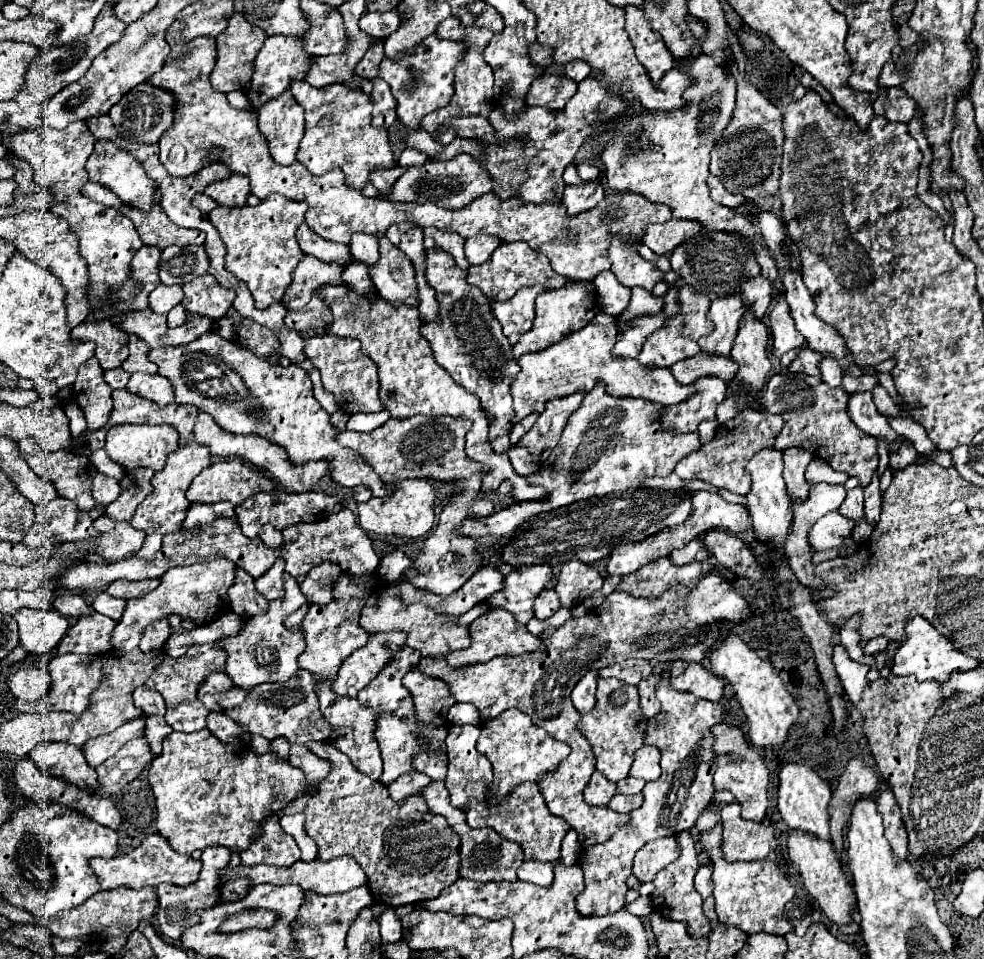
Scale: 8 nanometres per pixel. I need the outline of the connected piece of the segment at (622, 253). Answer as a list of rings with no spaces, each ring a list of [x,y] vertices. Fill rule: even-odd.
[[[620,235],[610,237],[608,259],[612,263],[612,273],[624,287],[642,287],[652,291],[652,287],[660,279],[664,279],[666,283],[674,283],[678,279],[678,273],[670,271],[664,275],[652,263],[644,261],[638,251]]]

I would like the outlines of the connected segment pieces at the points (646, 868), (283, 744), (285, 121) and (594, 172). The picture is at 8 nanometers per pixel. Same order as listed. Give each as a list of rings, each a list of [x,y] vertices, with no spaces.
[[[662,837],[646,843],[634,857],[634,877],[640,881],[652,881],[660,869],[670,865],[678,857],[676,837]]]
[[[274,739],[270,741],[270,755],[274,755],[276,759],[286,759],[290,753],[290,743],[288,739]]]
[[[290,89],[262,105],[258,111],[258,129],[268,139],[276,163],[296,163],[296,151],[304,133],[304,109],[294,101]]]
[[[588,162],[581,163],[580,167],[577,167],[577,171],[583,181],[594,181],[600,174],[598,167]]]

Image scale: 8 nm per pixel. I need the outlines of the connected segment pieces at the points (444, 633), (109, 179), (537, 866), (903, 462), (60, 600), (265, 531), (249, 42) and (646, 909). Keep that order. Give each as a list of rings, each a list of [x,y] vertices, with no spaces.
[[[382,583],[366,601],[366,607],[360,613],[360,627],[370,633],[388,633],[388,631],[404,631],[406,645],[420,651],[424,657],[442,657],[454,649],[466,649],[470,645],[468,627],[454,625],[456,617],[442,617],[434,613],[426,605],[402,605],[400,593],[396,591],[396,583]]]
[[[96,141],[92,155],[86,161],[86,171],[88,171],[88,179],[94,183],[100,183],[104,187],[108,187],[112,193],[116,193],[120,197],[122,203],[126,205],[134,205],[138,209],[150,209],[150,205],[154,201],[158,201],[154,197],[156,193],[156,185],[154,181],[148,181],[142,165],[126,151],[118,149],[116,145],[112,145],[110,141]]]
[[[524,861],[522,867],[518,869],[518,879],[546,887],[552,881],[552,871],[554,871],[554,865],[550,865],[550,863]]]
[[[904,443],[904,445],[898,449],[898,453],[890,457],[890,467],[892,467],[892,471],[896,471],[896,469],[900,469],[900,467],[906,467],[906,465],[914,463],[916,457],[918,457],[918,451],[912,449],[912,447],[906,447],[906,443]]]
[[[66,593],[66,595],[56,597],[52,607],[58,613],[62,613],[64,617],[72,617],[72,619],[80,619],[80,617],[86,617],[86,615],[94,613],[94,609],[88,605],[86,597],[82,597],[82,595],[76,597],[76,593]]]
[[[264,525],[264,527],[260,529],[258,537],[260,537],[264,543],[268,543],[270,549],[280,549],[280,547],[282,547],[282,533],[280,533],[276,527],[272,527],[272,525]]]
[[[234,13],[228,21],[228,27],[216,37],[216,65],[210,73],[210,83],[216,91],[228,93],[228,91],[242,91],[248,81],[250,81],[250,73],[252,73],[252,63],[254,63],[254,53],[258,53],[258,49],[262,47],[262,41],[268,35],[262,33],[262,29],[258,29],[256,25],[248,23],[240,13]]]
[[[638,897],[634,903],[626,905],[626,909],[630,909],[630,913],[634,913],[634,915],[638,915],[638,917],[646,917],[646,915],[652,913],[654,907],[652,907],[650,897]]]

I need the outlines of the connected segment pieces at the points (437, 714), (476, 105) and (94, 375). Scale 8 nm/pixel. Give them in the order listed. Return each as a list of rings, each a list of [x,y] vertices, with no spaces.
[[[412,667],[402,677],[402,685],[410,691],[414,699],[418,721],[442,721],[450,705],[456,703],[444,681],[424,675],[418,667]]]
[[[448,17],[446,21],[442,21],[436,29],[438,37],[446,37],[446,39],[452,39],[452,41],[462,41],[462,37],[466,37],[466,41],[470,41],[470,53],[466,53],[466,57],[462,57],[462,65],[458,65],[458,73],[456,73],[456,93],[454,93],[454,101],[450,101],[450,105],[446,105],[444,109],[440,109],[438,113],[430,113],[428,117],[422,119],[422,129],[426,129],[432,137],[438,135],[436,139],[438,142],[448,145],[456,137],[456,131],[454,129],[446,129],[446,131],[440,131],[440,125],[444,123],[444,119],[448,121],[450,117],[456,117],[456,115],[480,115],[480,117],[488,117],[490,111],[494,109],[494,103],[492,103],[492,87],[494,87],[494,73],[490,69],[490,65],[486,65],[484,57],[482,57],[482,51],[484,47],[488,45],[490,37],[494,33],[490,33],[488,29],[478,29],[478,27],[464,27],[456,17]]]
[[[90,357],[78,369],[74,383],[76,403],[82,407],[88,431],[104,427],[112,415],[112,389],[104,381],[104,369],[98,365],[96,357]]]

